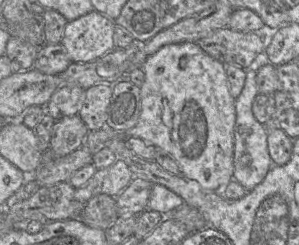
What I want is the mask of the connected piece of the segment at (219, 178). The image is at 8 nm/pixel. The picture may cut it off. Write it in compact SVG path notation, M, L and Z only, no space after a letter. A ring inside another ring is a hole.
M184 42L163 46L144 61L142 68L145 79L140 87L141 113L137 124L127 131L115 130L106 125L98 130L89 130L82 146L95 154L108 141L139 137L171 154L184 177L196 180L206 190L222 192L233 179L236 123L235 99L230 93L224 64L207 54L198 43Z

